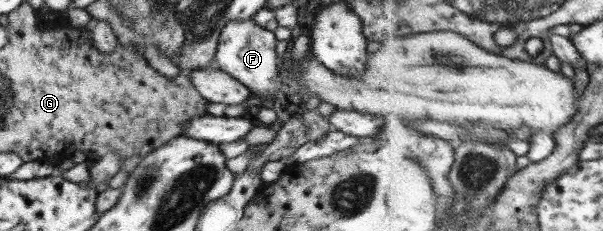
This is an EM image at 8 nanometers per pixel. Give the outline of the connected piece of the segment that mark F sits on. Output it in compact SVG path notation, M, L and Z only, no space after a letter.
M252 19L244 21L226 21L218 33L216 53L213 64L217 70L232 76L236 81L248 87L249 91L262 101L273 101L278 95L279 55L274 52L276 38L273 32L264 29Z

